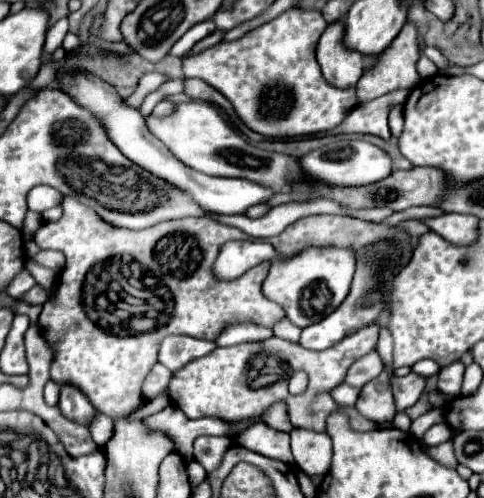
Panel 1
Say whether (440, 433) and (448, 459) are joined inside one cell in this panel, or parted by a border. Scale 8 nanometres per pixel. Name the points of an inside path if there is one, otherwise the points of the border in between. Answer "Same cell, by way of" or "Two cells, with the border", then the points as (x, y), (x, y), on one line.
Two cells, with the border (422, 443), (425, 443), (427, 446), (430, 447), (435, 447), (438, 446), (438, 444), (443, 444), (443, 442), (452, 441)

